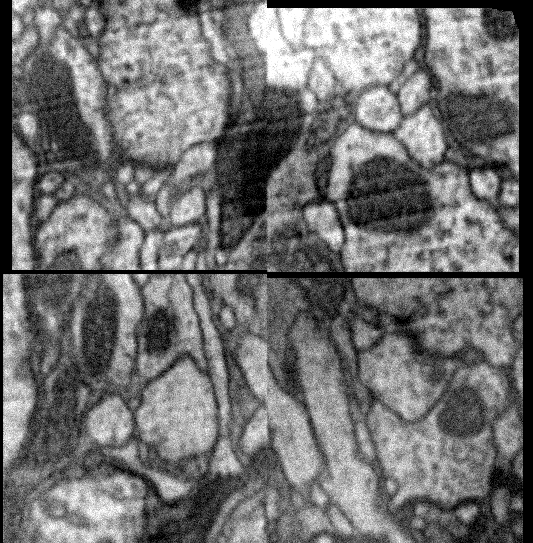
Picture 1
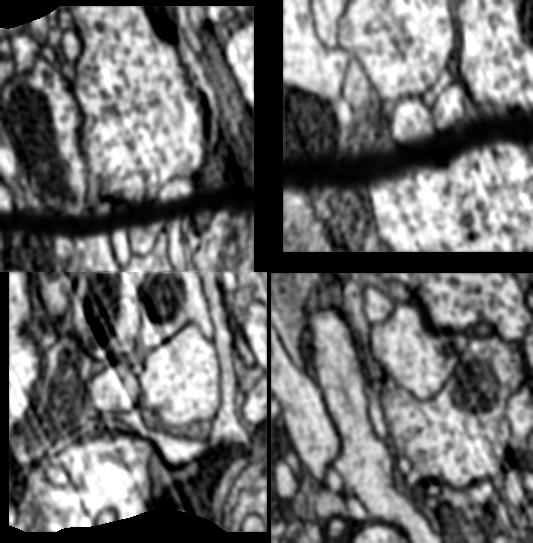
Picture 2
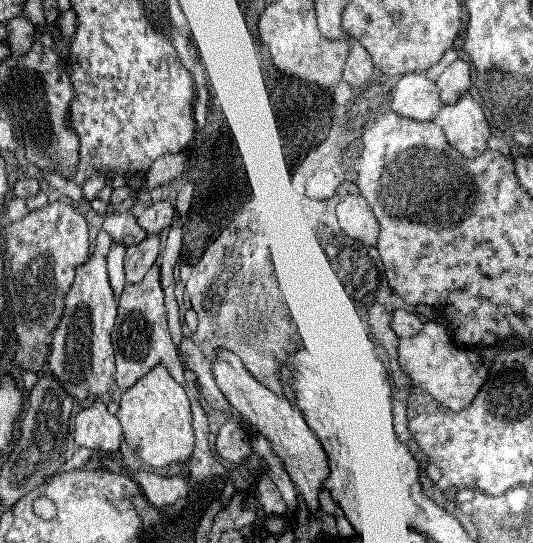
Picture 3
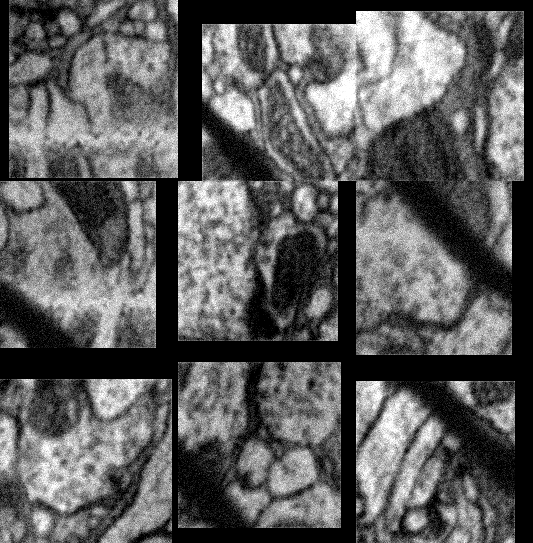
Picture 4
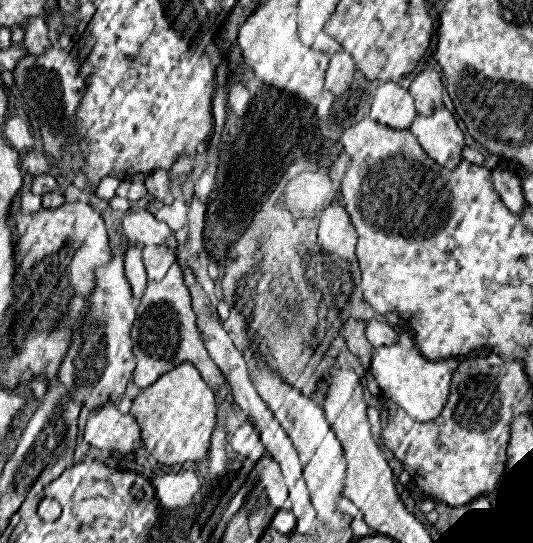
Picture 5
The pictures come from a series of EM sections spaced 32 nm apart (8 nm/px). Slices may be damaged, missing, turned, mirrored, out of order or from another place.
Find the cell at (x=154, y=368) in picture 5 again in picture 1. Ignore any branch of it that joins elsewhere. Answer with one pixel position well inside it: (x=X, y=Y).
(x=171, y=327)

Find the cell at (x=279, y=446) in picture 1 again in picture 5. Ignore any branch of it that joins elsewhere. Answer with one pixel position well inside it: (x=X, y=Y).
(x=324, y=465)

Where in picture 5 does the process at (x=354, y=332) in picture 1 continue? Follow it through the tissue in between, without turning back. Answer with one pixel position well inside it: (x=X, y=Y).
(x=381, y=335)

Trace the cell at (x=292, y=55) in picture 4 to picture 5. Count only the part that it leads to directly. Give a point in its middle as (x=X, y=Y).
(x=60, y=250)

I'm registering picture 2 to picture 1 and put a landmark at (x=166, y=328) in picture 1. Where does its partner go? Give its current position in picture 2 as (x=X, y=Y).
(x=170, y=293)

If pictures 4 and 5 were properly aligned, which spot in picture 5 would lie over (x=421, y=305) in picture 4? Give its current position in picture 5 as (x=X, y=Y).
(x=460, y=338)

